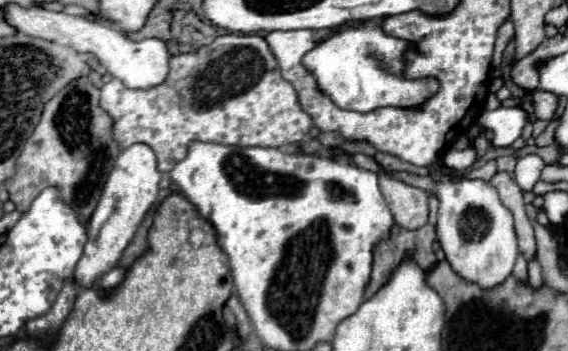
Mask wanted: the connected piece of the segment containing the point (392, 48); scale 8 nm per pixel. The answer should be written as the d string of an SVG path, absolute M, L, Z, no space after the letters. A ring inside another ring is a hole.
M380 21L344 23L340 25L340 31L308 51L302 59L304 67L314 73L320 91L328 95L340 109L358 109L366 113L370 109L388 105L418 107L438 91L436 79L402 79L404 51L408 49L408 43L386 35L380 25Z

